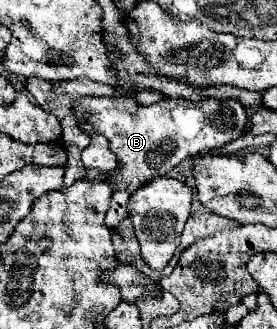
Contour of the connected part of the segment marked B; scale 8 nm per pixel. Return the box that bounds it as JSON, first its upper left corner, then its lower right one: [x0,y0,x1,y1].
[72,96,248,192]

